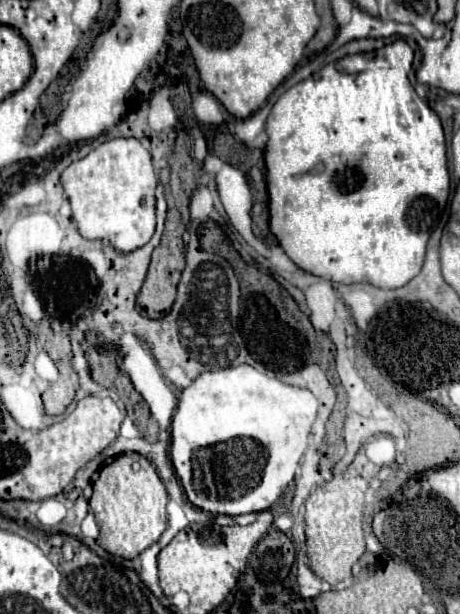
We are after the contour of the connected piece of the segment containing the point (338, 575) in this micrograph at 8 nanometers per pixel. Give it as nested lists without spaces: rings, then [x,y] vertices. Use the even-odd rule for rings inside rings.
[[[359,454],[359,458],[347,468],[347,472],[335,476],[331,482],[325,482],[305,502],[305,536],[307,536],[309,568],[313,570],[315,576],[319,576],[321,580],[329,582],[331,586],[351,578],[353,564],[365,552],[365,538],[363,538],[363,528],[361,528],[361,522],[363,522],[363,496],[365,496],[365,490],[369,486],[369,480],[373,478],[375,472],[379,472],[379,468],[375,464],[371,464],[369,460],[361,458],[361,456],[363,454]]]

